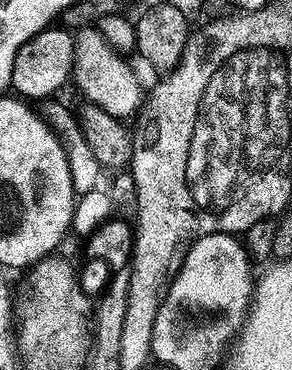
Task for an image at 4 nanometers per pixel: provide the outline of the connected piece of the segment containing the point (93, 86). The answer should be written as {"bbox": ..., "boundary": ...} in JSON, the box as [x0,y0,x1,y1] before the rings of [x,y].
{"bbox":[71,26,142,121],"boundary":[[[95,26],[79,28],[74,35],[73,53],[71,82],[76,83],[87,102],[106,109],[106,113],[121,121],[127,120],[127,115],[132,117],[139,112],[142,106],[140,79],[132,72],[129,60],[106,45],[106,37],[102,37],[99,29]]]}

